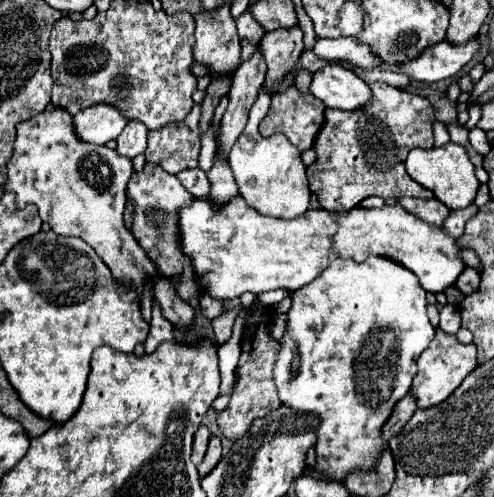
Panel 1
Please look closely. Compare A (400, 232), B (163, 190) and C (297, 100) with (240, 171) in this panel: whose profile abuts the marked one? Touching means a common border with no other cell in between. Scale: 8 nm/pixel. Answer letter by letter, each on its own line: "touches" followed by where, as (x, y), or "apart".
A: touches (266, 215)
B: apart
C: touches (283, 135)

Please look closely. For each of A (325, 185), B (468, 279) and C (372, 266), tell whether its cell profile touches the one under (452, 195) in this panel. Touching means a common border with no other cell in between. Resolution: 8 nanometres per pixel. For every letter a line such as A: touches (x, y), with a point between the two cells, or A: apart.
A: touches (412, 177)
B: apart
C: apart

